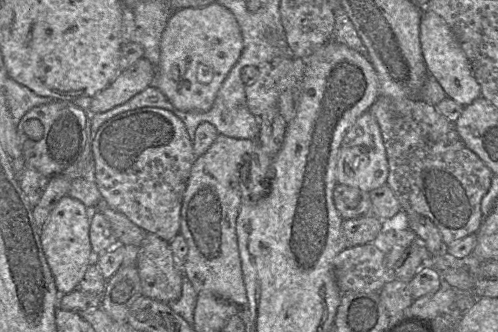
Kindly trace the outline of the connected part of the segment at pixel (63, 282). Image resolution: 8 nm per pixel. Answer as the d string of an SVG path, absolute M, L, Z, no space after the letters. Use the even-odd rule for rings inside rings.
M66 195L50 212L40 230L43 252L60 295L77 289L88 265L93 262L94 255L89 239L90 214L91 210L81 201Z

